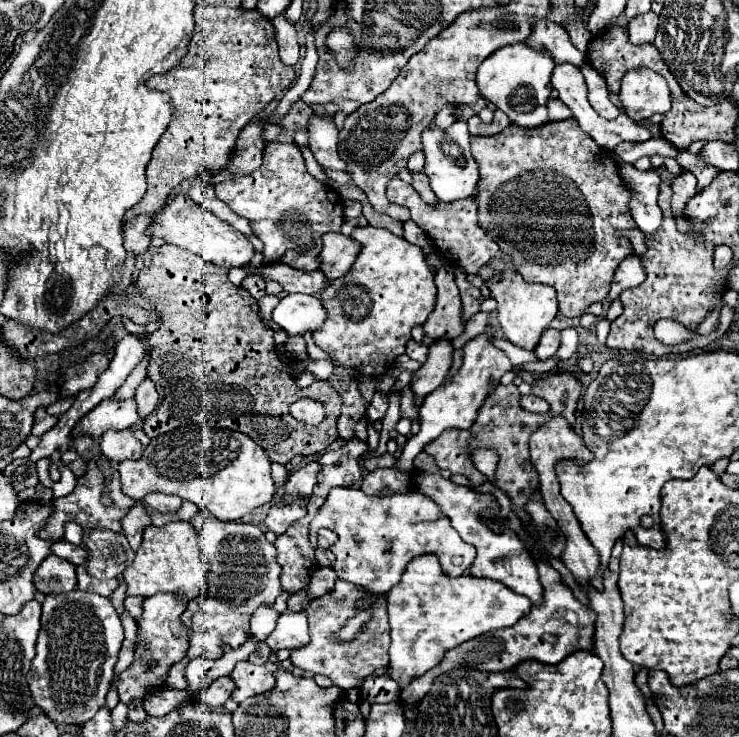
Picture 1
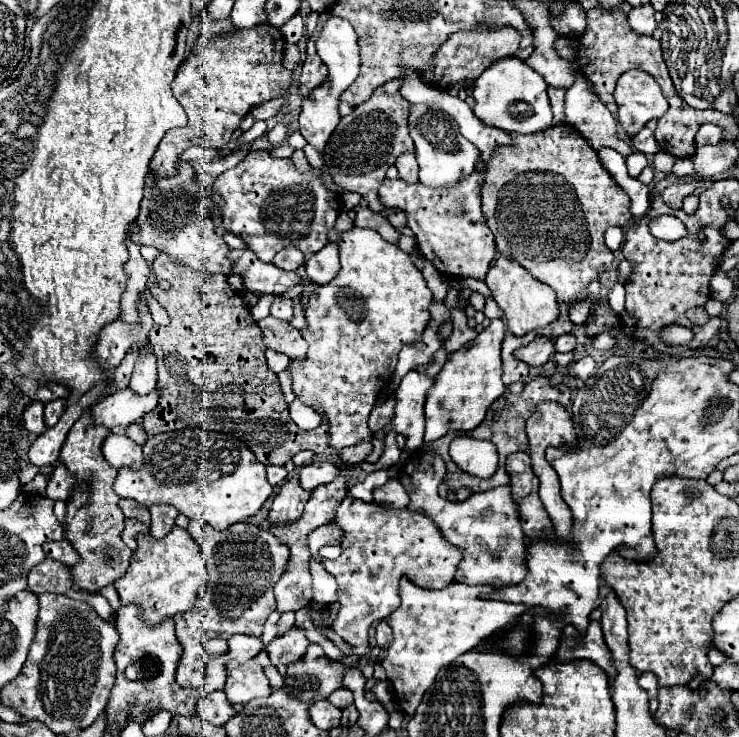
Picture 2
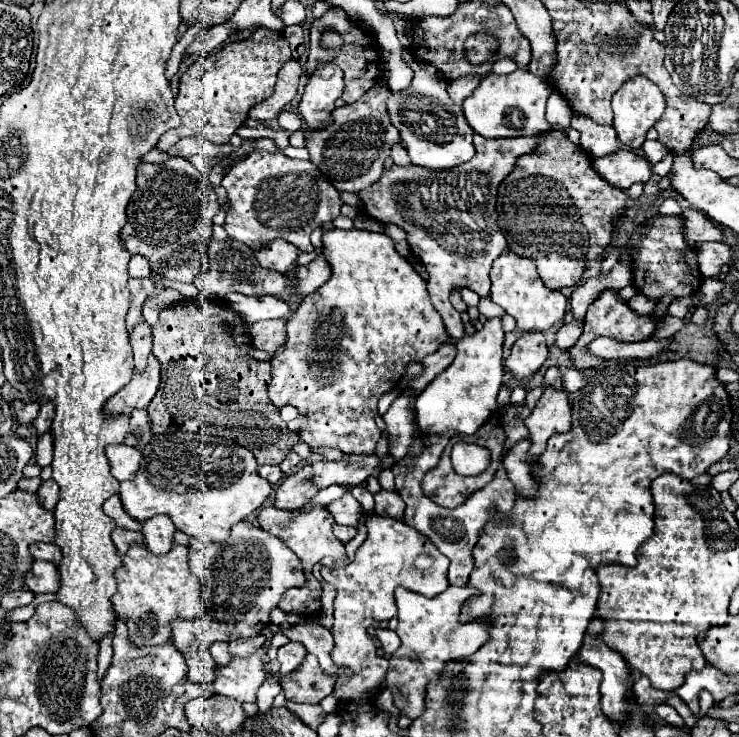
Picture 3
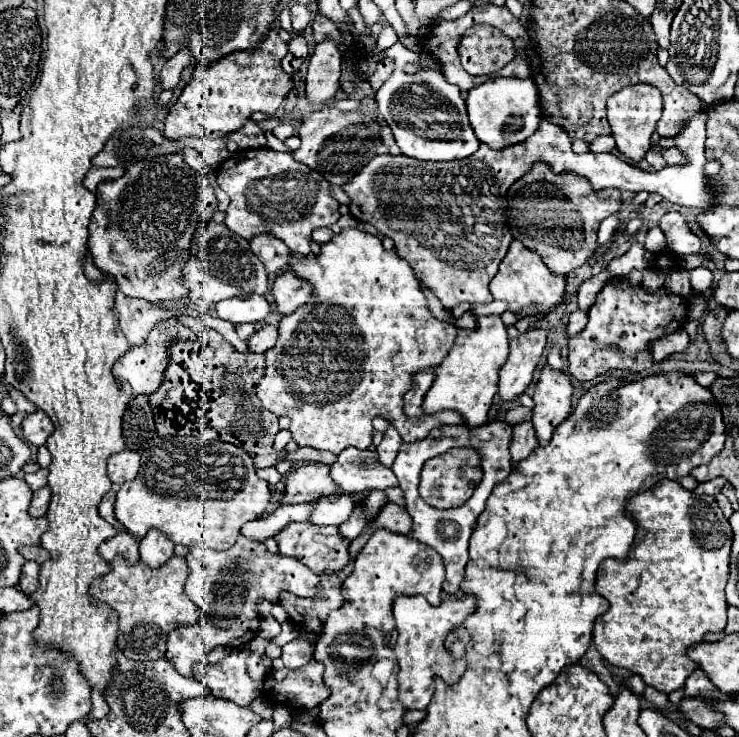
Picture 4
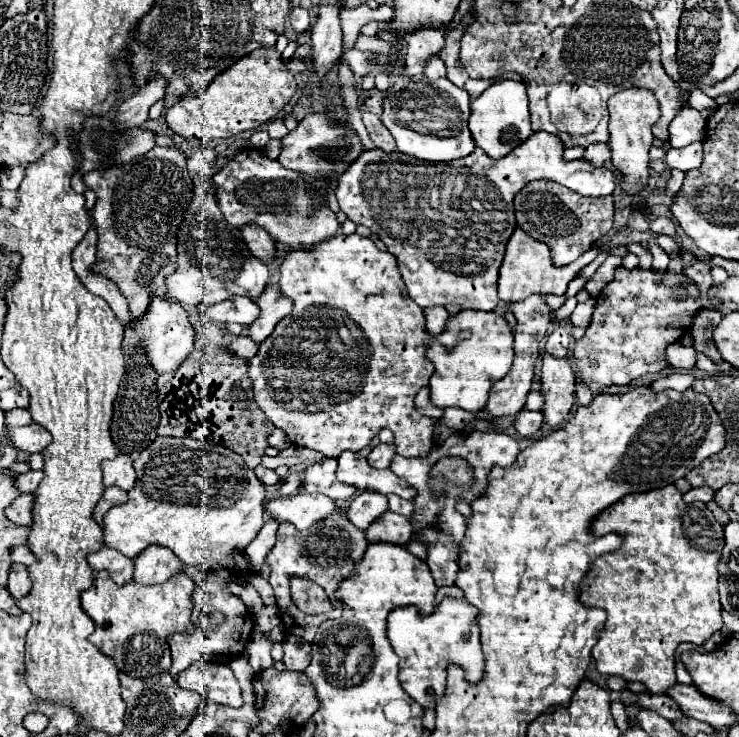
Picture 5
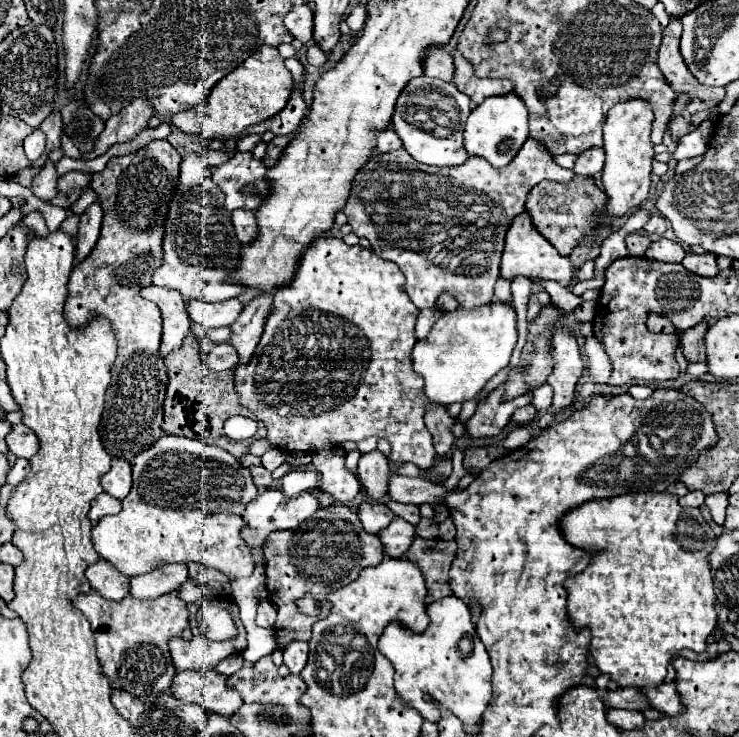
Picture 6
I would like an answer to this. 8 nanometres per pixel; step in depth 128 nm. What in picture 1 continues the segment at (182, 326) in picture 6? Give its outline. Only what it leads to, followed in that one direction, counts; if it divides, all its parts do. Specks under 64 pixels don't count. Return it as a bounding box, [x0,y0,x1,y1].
[72,400,140,438]

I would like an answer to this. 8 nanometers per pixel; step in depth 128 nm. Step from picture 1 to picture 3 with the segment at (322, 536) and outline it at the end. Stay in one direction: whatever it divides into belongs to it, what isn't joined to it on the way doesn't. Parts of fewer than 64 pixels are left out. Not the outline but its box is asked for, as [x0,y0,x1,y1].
[334,526,356,542]

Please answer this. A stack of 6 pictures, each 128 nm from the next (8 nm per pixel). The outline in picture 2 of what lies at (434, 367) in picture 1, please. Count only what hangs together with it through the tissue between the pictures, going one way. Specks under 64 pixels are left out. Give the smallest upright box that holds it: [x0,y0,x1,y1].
[386,370,434,452]

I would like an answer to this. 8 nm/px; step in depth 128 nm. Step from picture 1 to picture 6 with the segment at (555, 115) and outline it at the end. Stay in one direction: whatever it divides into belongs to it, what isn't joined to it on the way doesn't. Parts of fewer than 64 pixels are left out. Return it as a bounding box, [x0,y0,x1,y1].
[572,148,604,176]

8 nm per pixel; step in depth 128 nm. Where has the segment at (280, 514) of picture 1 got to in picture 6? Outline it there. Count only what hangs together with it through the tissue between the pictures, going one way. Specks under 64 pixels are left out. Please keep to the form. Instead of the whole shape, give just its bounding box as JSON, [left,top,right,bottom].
[312,448,360,502]

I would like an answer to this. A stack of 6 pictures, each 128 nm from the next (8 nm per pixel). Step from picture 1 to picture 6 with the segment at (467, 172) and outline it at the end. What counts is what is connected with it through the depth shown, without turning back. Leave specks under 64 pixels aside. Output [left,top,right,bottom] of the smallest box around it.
[390,76,470,166]

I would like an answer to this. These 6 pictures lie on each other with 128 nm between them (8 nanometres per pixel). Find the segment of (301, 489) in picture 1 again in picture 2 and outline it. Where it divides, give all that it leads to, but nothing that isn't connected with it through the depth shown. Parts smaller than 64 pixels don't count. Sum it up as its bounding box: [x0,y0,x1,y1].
[300,462,344,490]

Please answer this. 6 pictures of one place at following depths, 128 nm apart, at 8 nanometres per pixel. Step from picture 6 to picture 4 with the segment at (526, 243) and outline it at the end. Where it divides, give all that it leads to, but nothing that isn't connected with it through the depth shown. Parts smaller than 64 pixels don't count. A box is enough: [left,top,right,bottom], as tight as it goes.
[490,211,621,312]

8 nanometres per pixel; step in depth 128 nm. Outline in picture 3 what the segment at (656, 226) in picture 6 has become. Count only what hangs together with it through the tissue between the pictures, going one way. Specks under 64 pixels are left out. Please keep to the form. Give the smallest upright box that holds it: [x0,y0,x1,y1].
[680,208,722,244]

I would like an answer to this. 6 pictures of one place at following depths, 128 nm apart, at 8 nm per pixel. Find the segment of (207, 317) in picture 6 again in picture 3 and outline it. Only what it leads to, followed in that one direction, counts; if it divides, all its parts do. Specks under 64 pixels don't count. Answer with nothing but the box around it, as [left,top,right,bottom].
[226,294,290,324]

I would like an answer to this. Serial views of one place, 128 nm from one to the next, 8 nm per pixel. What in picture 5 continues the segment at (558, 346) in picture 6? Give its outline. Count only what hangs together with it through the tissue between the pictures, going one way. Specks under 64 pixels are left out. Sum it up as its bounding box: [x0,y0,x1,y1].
[542,354,576,426]

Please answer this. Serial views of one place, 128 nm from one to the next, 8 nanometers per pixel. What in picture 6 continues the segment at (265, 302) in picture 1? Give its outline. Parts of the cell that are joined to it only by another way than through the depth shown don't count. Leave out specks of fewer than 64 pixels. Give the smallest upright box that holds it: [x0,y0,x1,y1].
[202,344,238,372]

